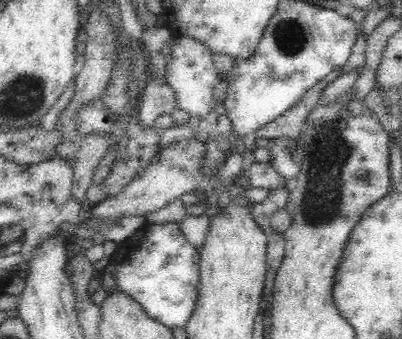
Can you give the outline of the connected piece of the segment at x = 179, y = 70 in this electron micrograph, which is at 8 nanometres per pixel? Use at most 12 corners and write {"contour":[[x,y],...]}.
{"contour":[[176,37],[165,81],[176,107],[197,117],[212,111],[219,73],[192,37]]}

